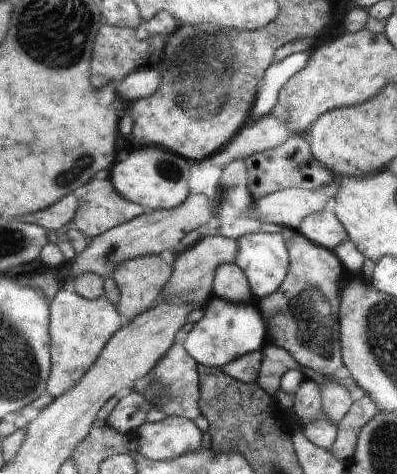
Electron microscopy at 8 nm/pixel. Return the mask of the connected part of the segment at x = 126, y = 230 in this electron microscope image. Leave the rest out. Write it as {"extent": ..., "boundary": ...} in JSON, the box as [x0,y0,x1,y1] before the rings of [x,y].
{"extent":[62,193,214,279],"boundary":[[[191,193],[190,197],[187,198],[181,206],[175,207],[175,209],[145,211],[145,213],[138,217],[127,220],[125,223],[122,223],[122,225],[107,230],[105,234],[93,238],[83,253],[76,255],[71,263],[66,264],[62,268],[62,277],[66,266],[68,266],[75,275],[87,271],[88,273],[97,273],[97,275],[101,275],[106,279],[113,273],[115,267],[119,266],[119,263],[123,263],[123,261],[127,261],[127,259],[135,259],[135,257],[143,257],[143,255],[162,254],[173,257],[180,250],[179,245],[181,239],[183,239],[189,231],[193,231],[193,229],[203,229],[204,225],[214,215],[213,209],[211,209],[211,201],[213,201],[213,199],[209,199],[209,197],[203,193],[195,193],[195,195]]]}

